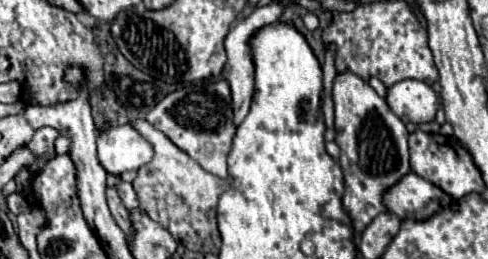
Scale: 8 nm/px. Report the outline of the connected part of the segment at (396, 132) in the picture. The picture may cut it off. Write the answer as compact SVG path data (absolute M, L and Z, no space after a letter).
M345 70L333 80L335 104L335 142L341 148L341 168L345 174L343 208L351 218L353 234L359 236L363 228L381 212L385 212L383 192L409 172L409 148L405 124L387 108L387 102L357 74Z

